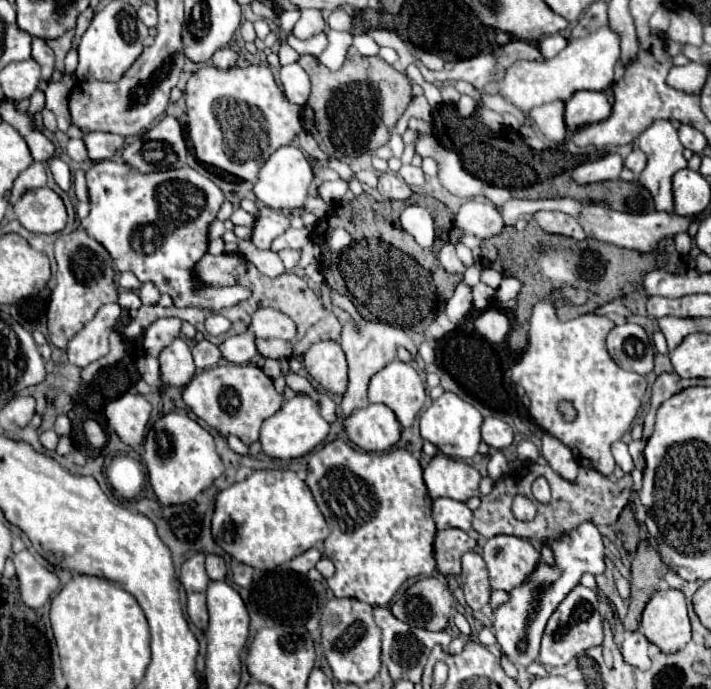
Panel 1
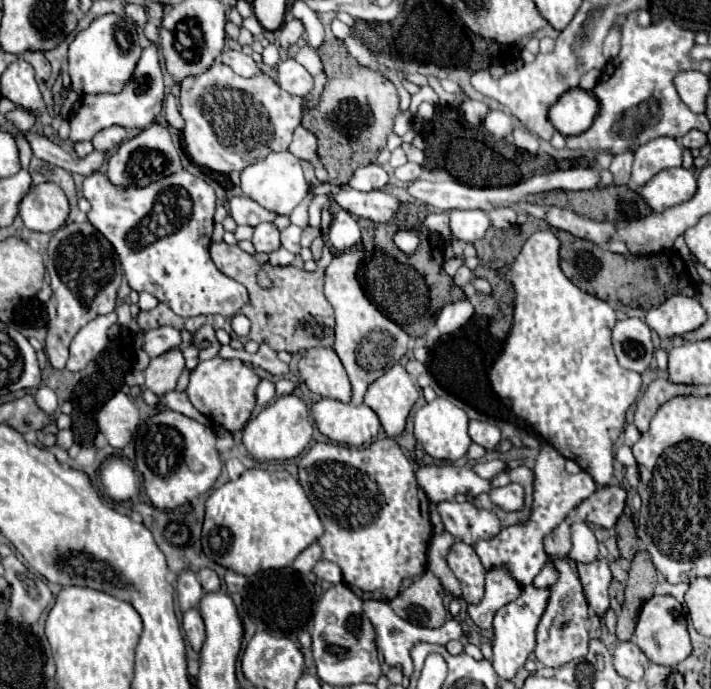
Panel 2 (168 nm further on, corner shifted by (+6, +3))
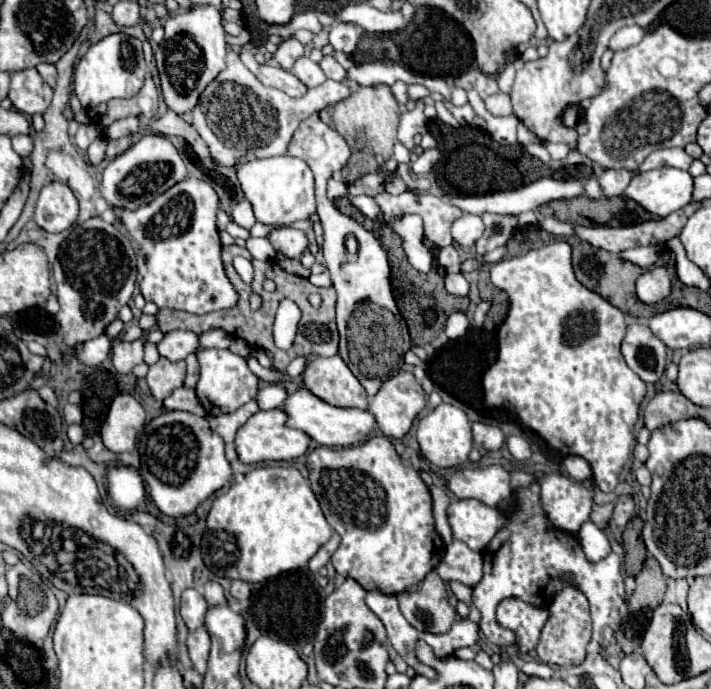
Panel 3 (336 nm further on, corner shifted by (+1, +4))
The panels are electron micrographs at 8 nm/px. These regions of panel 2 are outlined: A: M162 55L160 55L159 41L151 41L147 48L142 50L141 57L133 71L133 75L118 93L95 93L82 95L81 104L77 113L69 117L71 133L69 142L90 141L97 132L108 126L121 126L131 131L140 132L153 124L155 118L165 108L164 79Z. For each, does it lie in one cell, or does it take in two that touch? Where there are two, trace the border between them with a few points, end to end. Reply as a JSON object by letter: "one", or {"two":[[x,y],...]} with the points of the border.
{"A":"one"}

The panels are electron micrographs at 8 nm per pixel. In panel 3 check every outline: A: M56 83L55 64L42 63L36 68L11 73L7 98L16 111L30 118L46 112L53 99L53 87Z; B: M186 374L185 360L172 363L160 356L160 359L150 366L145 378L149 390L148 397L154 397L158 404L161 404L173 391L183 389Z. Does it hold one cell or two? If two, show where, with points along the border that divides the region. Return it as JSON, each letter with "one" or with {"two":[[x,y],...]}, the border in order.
{"A":{"two":[[36,68],[37,72],[52,87]]},"B":"one"}

